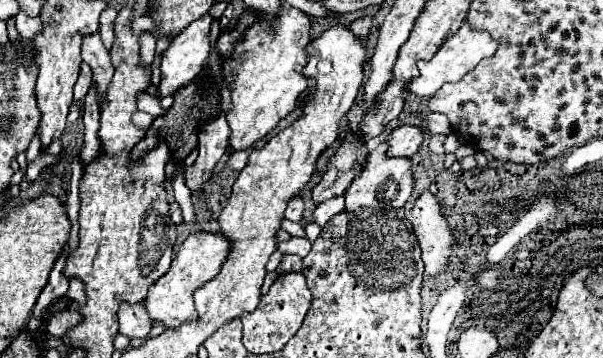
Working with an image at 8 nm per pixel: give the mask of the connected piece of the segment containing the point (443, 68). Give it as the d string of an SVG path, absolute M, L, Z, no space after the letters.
M463 22L463 26L459 28L459 32L449 38L441 48L439 54L435 54L435 58L431 62L419 62L419 72L421 76L415 78L415 82L411 82L411 92L417 96L425 96L431 98L431 94L435 94L443 84L447 82L459 82L467 72L475 70L475 66L483 60L495 54L499 42L491 38L489 32L485 30L475 30L473 26L469 26L469 22Z

